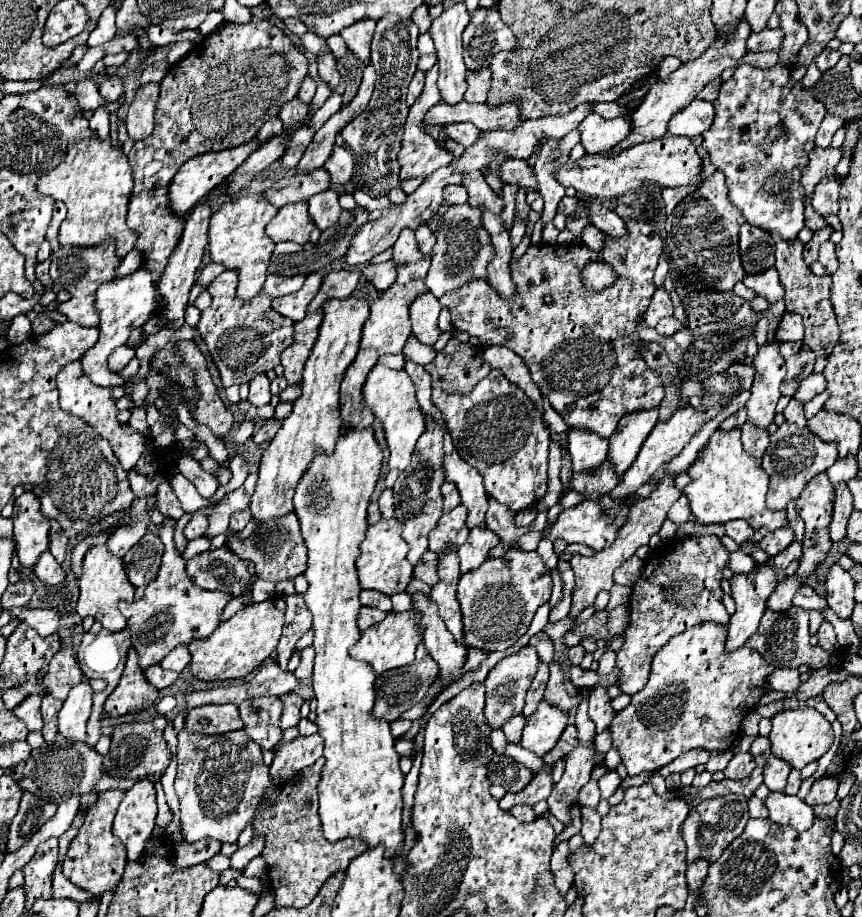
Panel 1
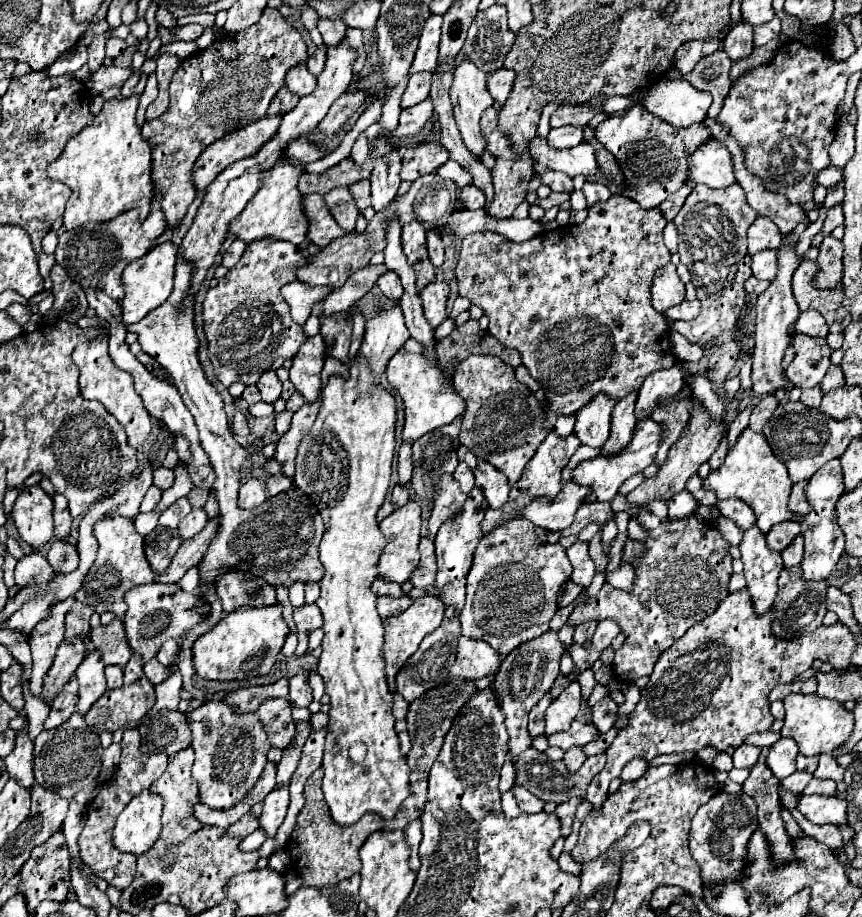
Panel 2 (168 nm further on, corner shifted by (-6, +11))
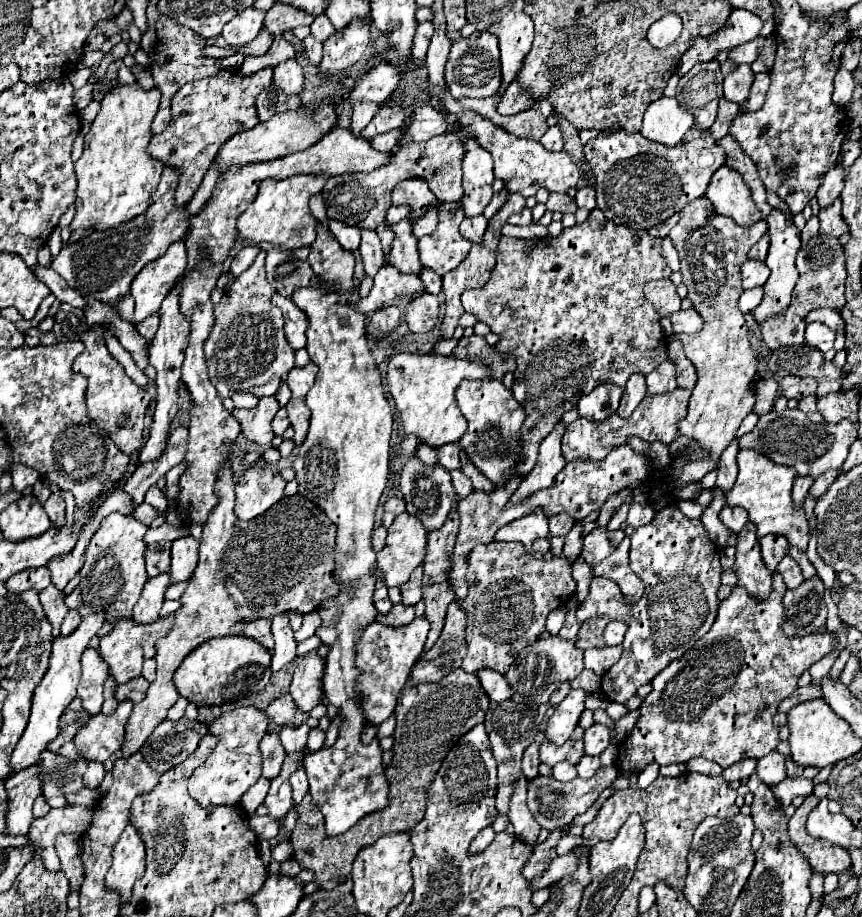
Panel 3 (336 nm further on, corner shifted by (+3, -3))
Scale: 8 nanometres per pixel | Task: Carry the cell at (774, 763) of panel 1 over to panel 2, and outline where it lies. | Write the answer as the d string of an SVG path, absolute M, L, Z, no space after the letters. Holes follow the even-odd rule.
M781 738L771 746L767 766L779 780L783 780L795 772L795 756L797 756L797 744L793 742L793 738Z

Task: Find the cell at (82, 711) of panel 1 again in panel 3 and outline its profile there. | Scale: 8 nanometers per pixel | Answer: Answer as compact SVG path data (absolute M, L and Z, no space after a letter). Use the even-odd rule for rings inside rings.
M86 648L82 654L82 678L78 684L78 696L84 702L84 710L98 714L104 702L104 682L108 678L108 666L100 662L100 654L94 648Z

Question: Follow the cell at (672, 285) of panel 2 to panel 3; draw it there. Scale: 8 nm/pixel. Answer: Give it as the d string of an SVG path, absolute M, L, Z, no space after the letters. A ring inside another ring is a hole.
M652 280L644 288L644 296L648 302L660 310L662 316L670 316L680 310L680 296L676 294L676 286L672 280Z

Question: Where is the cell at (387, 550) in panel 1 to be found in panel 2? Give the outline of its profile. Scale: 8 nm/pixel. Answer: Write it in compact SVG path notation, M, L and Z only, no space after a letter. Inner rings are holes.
M407 502L403 508L393 510L385 520L379 522L379 530L383 532L383 536L389 540L377 560L377 576L383 580L391 580L397 584L403 584L409 580L409 576L413 574L413 570L419 564L419 530L421 530L421 504L419 502Z

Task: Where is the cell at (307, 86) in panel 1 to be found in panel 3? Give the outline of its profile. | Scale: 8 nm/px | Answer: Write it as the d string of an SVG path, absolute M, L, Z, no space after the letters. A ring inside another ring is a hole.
M310 34L310 36L304 38L304 48L306 48L306 54L308 54L310 62L312 62L314 66L318 66L318 64L320 64L320 58L322 58L322 42L316 40L316 38Z

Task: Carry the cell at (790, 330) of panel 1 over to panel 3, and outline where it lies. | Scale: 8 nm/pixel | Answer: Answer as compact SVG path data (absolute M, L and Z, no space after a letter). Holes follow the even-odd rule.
M812 322L812 324L806 326L806 340L804 342L808 342L810 346L816 346L820 352L832 350L834 348L834 338L836 338L836 334L820 322Z

